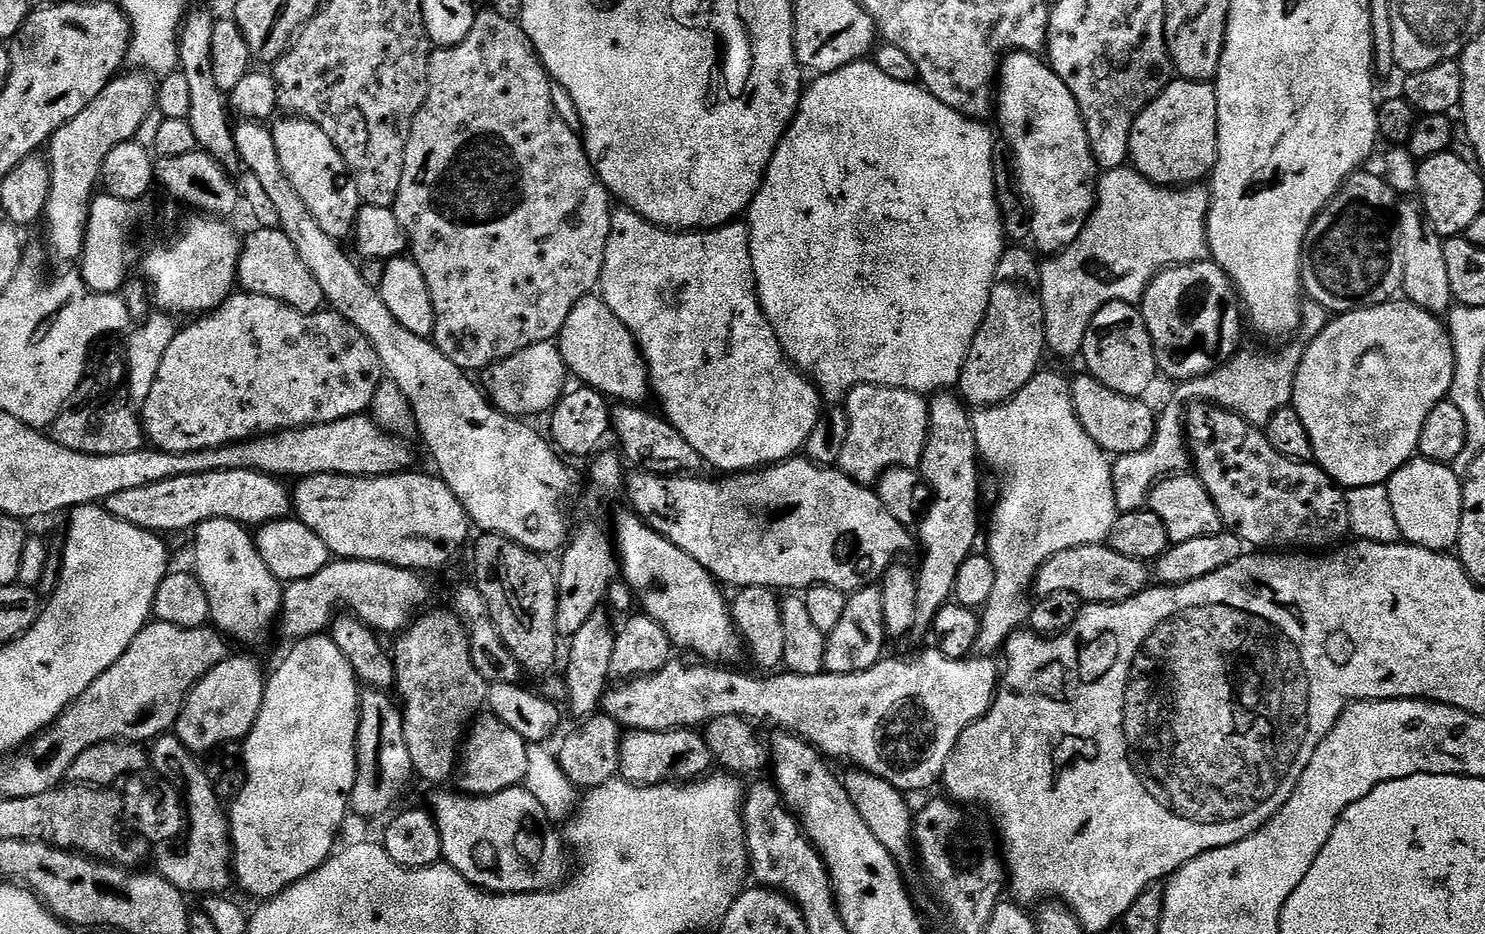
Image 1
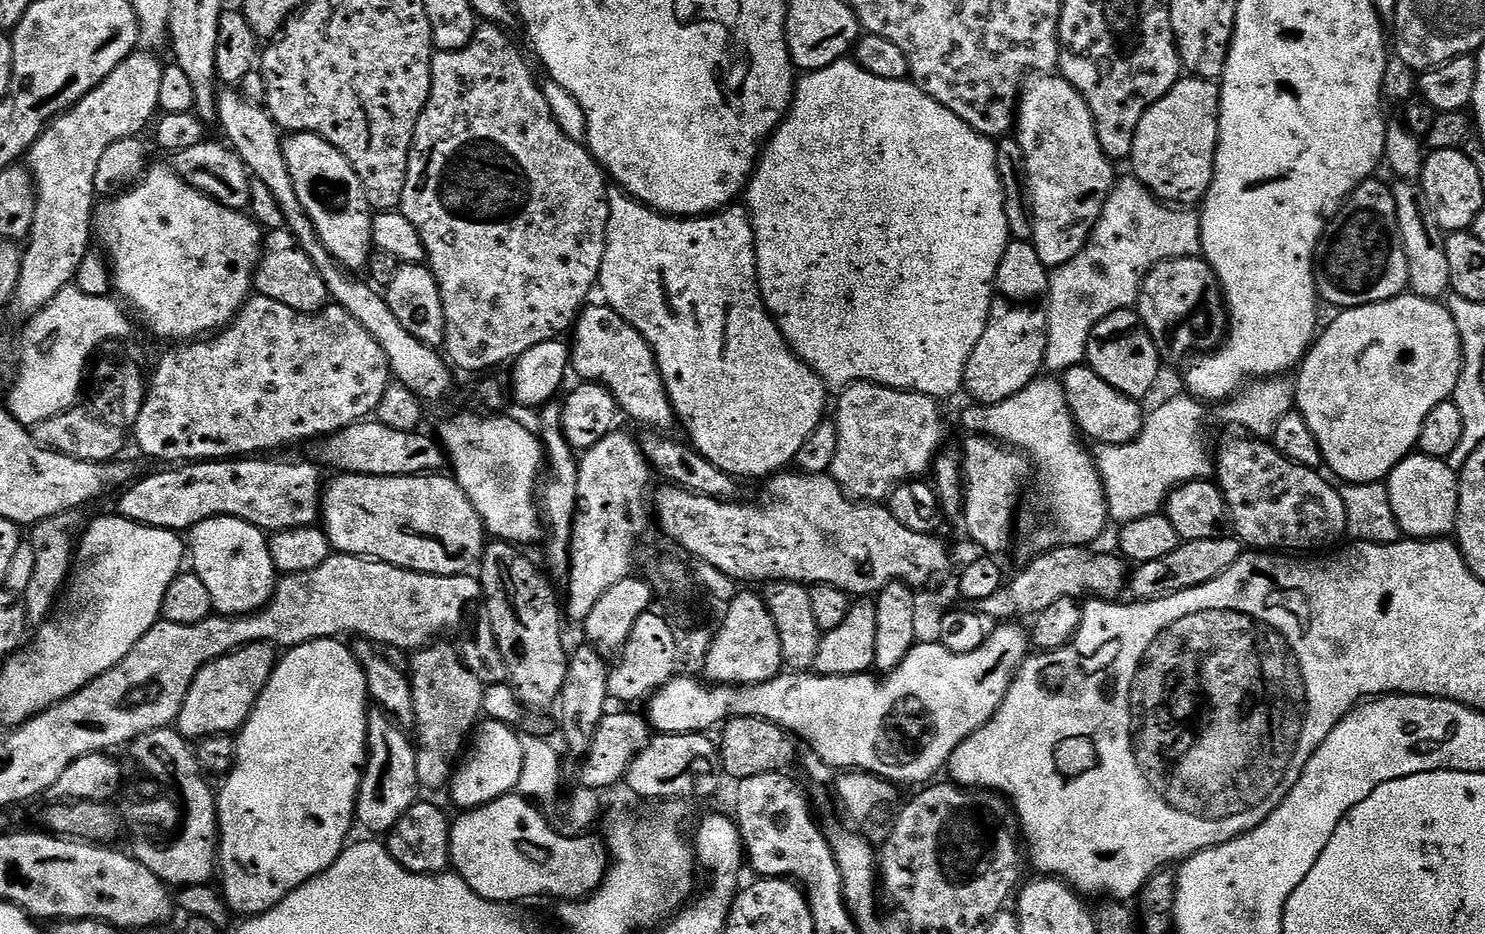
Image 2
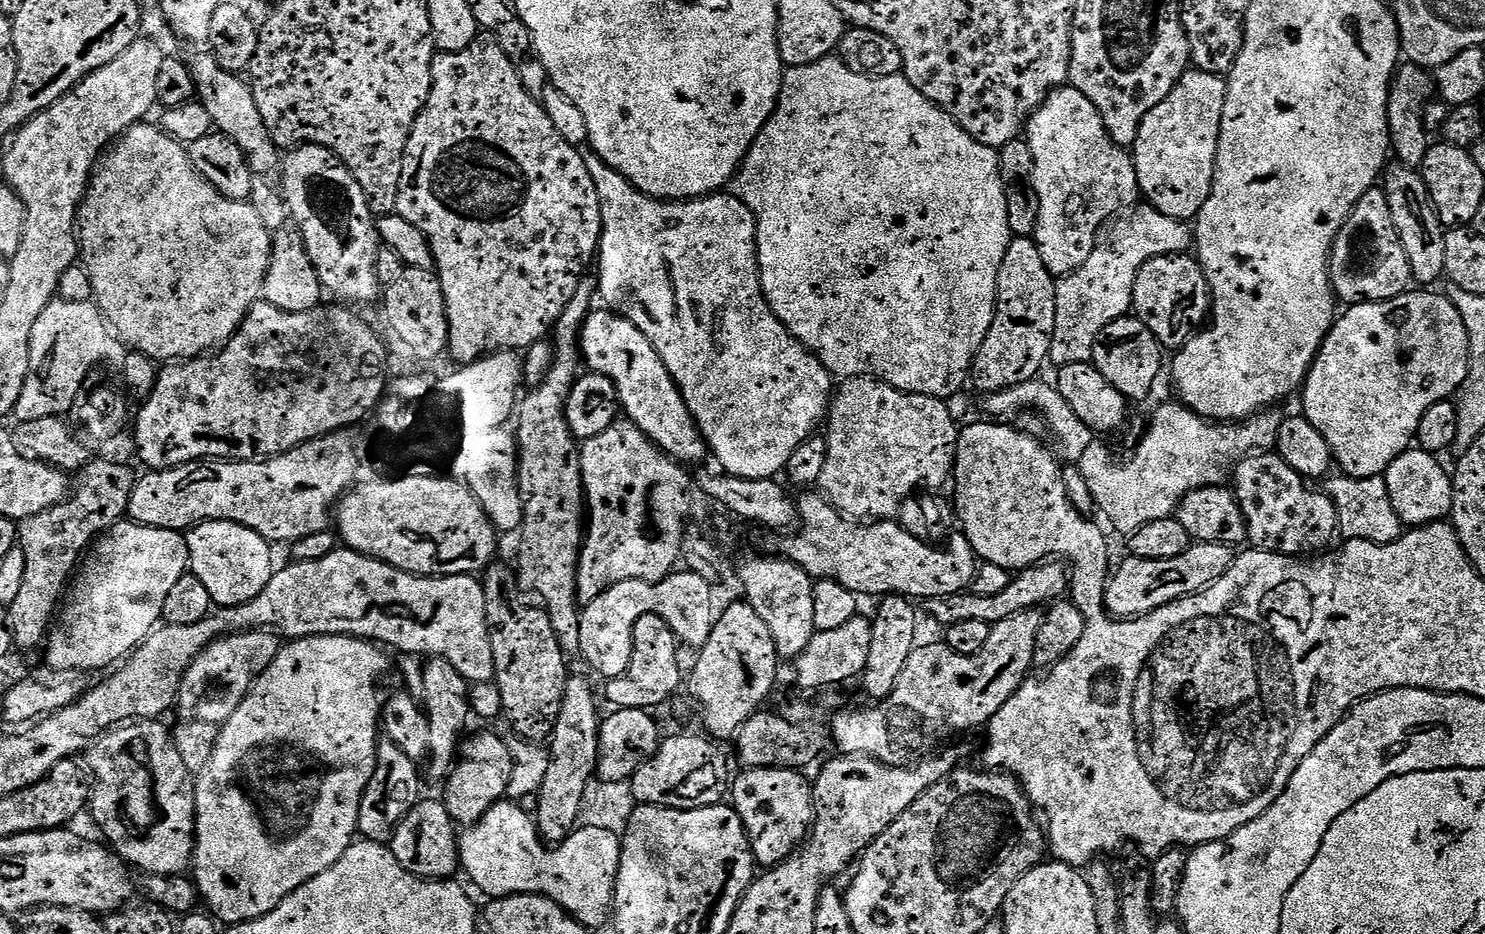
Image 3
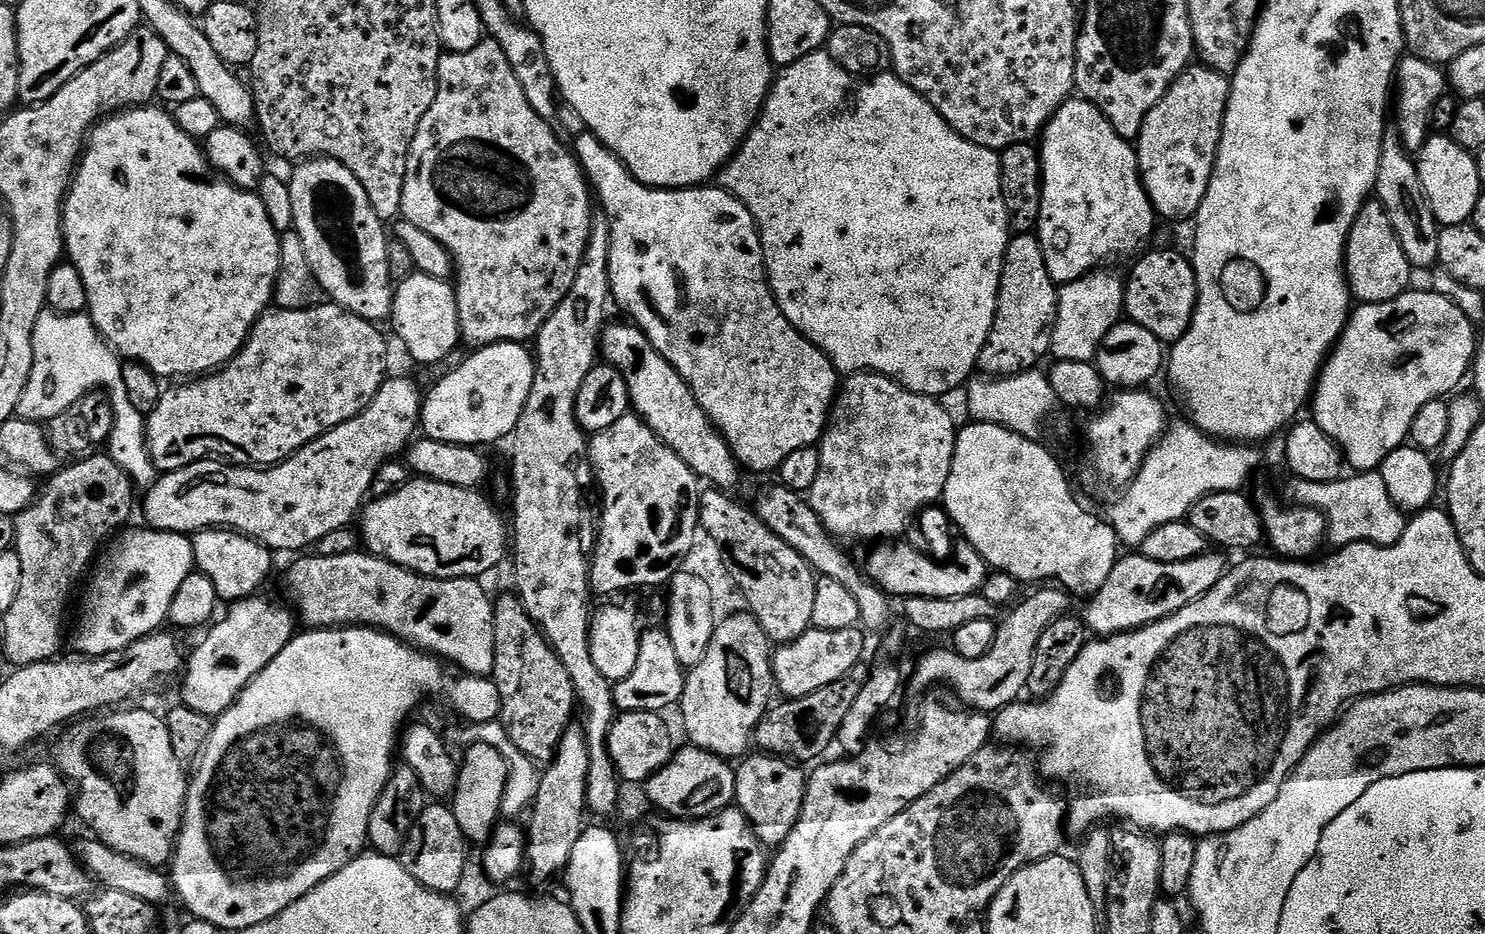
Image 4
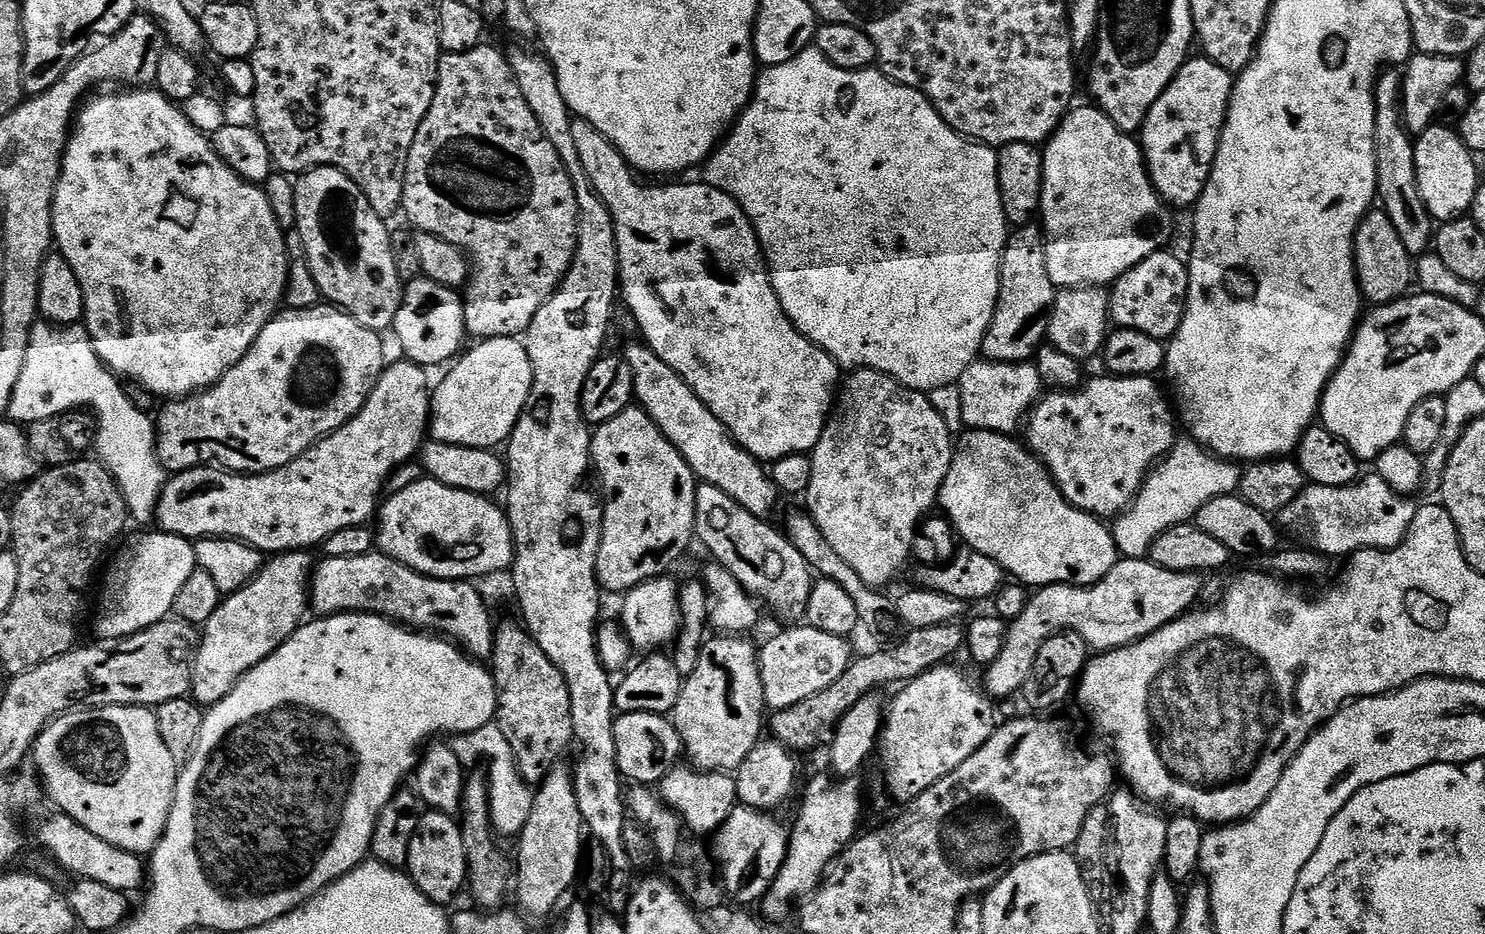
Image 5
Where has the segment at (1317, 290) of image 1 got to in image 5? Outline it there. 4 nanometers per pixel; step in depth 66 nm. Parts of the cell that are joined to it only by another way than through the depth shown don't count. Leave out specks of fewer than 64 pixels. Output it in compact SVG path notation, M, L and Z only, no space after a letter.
M1370 210L1356 231L1354 245L1356 258L1356 281L1360 284L1360 294L1369 305L1391 304L1409 291L1414 284L1414 258L1402 246L1394 222L1390 222L1388 213L1383 210Z

